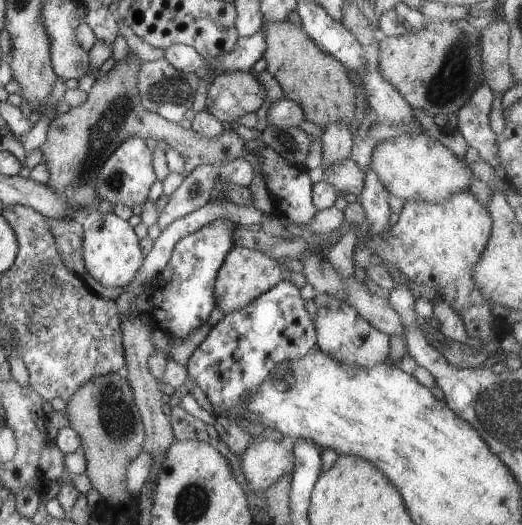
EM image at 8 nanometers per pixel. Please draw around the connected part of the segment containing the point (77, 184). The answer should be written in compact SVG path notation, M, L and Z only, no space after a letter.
M130 51L129 56L125 60L119 60L115 66L107 73L100 73L96 79L95 84L89 93L87 93L87 100L76 108L71 108L66 114L61 114L54 117L50 124L47 134L47 141L44 144L44 163L47 164L50 176L47 182L49 190L55 196L61 196L67 202L67 208L77 212L77 210L93 211L97 208L100 199L97 194L97 182L99 182L100 171L106 164L109 156L119 149L119 146L127 140L127 138L143 138L155 139L157 141L164 140L173 150L177 150L183 156L185 164L183 178L186 178L195 168L201 165L213 165L214 163L232 162L239 158L249 158L250 150L244 140L233 129L232 124L229 124L229 129L225 130L215 138L207 138L195 132L195 130L182 128L177 123L165 120L157 113L146 110L139 100L139 90L137 88L137 72L141 66L141 60Z

